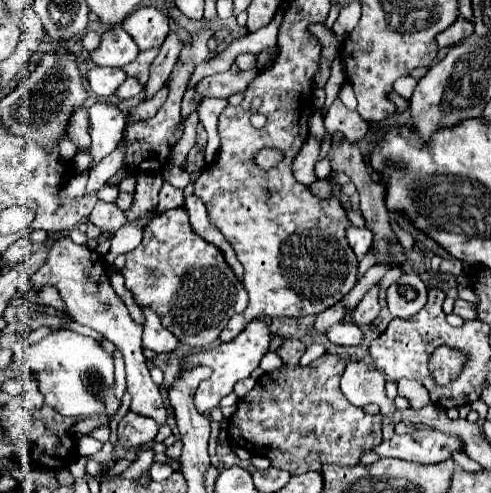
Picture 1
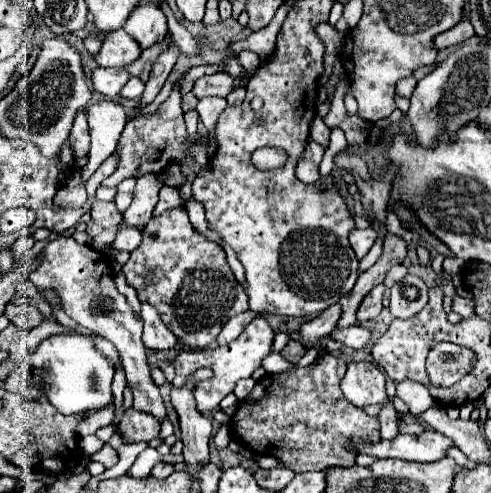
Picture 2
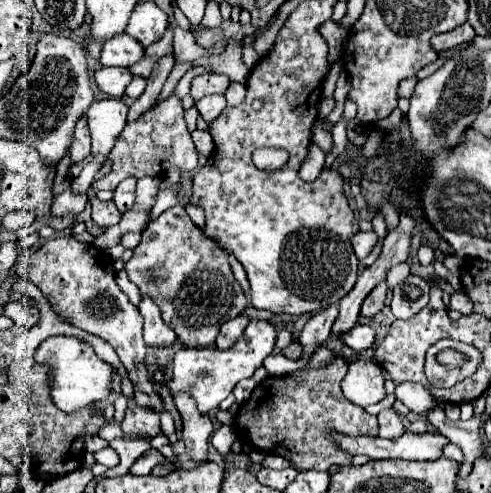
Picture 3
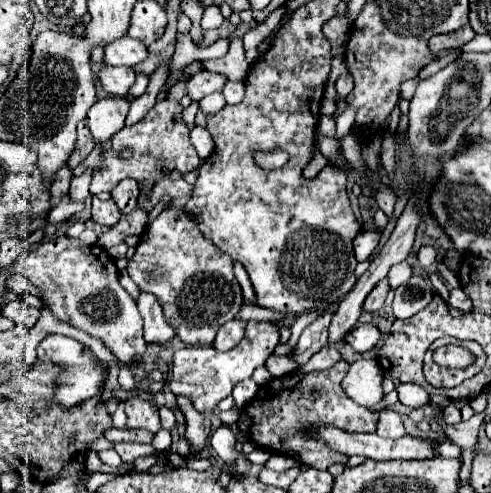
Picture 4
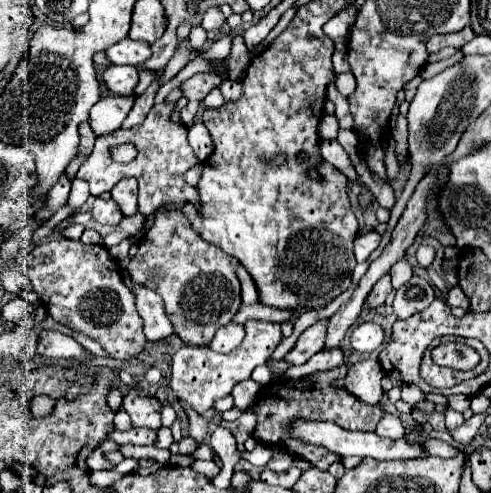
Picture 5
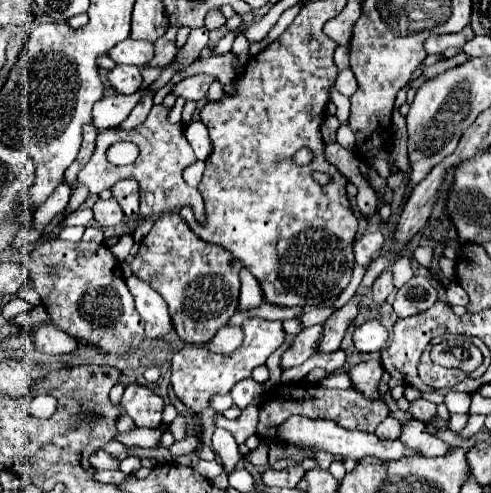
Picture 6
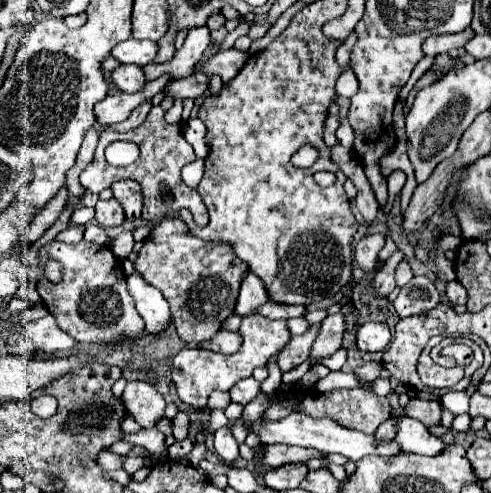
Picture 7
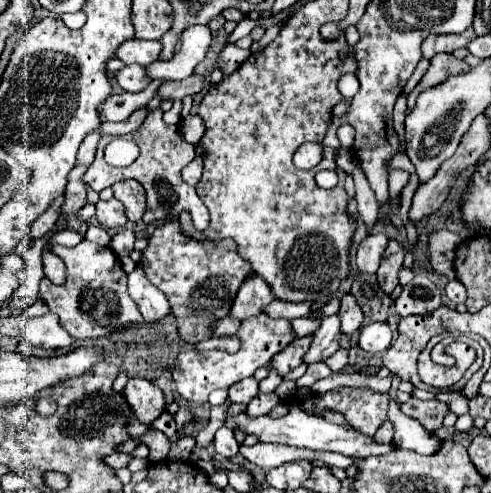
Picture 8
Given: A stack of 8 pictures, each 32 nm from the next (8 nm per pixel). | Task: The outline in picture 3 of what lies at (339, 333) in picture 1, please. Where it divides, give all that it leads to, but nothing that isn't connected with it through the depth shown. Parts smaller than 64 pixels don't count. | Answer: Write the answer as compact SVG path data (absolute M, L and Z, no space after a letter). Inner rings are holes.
M356 324L352 330L342 334L342 342L356 352L372 348L376 341L376 330L370 324Z

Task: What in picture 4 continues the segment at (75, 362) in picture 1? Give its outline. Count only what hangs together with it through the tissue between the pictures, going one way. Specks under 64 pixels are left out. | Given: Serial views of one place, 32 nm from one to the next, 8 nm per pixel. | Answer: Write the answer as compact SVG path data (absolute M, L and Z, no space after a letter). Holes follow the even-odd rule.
M48 334L40 344L38 344L38 358L42 362L52 362L58 364L62 368L62 374L58 378L58 392L56 392L56 400L64 406L74 406L80 404L86 398L92 398L96 394L100 394L100 386L104 382L104 372L106 366L96 362L96 356L84 348L80 342L76 342L74 338L62 336L62 334Z

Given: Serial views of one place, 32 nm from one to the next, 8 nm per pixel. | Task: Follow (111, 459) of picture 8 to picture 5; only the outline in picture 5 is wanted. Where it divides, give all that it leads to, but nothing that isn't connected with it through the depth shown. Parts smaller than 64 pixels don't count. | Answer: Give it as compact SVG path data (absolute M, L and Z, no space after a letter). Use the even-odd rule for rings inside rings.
M99 448L89 455L87 464L90 471L111 469L113 467L113 465L105 458L103 451Z

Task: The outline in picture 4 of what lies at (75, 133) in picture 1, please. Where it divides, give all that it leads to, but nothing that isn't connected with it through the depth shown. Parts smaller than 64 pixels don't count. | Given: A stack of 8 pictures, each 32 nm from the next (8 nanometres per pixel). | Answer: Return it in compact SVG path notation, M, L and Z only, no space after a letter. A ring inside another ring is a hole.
M82 120L82 122L78 124L78 142L76 142L76 150L74 150L72 158L68 160L68 168L70 168L70 172L74 172L74 170L78 168L78 164L92 152L92 148L94 148L92 134L88 132L88 124L86 124L86 120Z

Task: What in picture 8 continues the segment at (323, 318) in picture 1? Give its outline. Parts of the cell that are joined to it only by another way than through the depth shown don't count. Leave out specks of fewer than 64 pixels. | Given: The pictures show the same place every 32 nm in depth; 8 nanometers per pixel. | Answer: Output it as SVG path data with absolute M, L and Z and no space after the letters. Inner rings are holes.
M304 336L304 338L296 338L292 344L288 344L284 348L284 352L276 354L274 360L268 364L270 370L276 370L278 376L286 376L288 372L292 372L294 368L298 368L302 364L302 358L310 346L310 340L312 336Z

